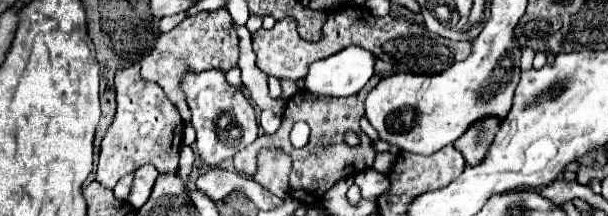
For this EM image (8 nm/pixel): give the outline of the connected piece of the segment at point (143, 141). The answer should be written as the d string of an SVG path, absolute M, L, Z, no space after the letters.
M132 62L128 68L120 68L114 76L114 84L118 108L100 144L96 182L106 188L114 188L122 176L144 164L154 164L158 172L178 172L184 122L174 104L166 98L158 84L152 84L140 76L140 62Z

